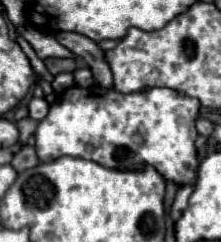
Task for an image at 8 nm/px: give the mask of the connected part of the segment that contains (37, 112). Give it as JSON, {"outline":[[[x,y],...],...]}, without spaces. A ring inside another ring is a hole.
{"outline":[[[42,97],[42,99],[32,99],[30,101],[30,105],[28,105],[28,109],[30,109],[30,117],[32,119],[36,119],[36,121],[42,121],[46,115],[48,115],[48,109],[50,109],[50,105],[48,105],[48,101]]]}

